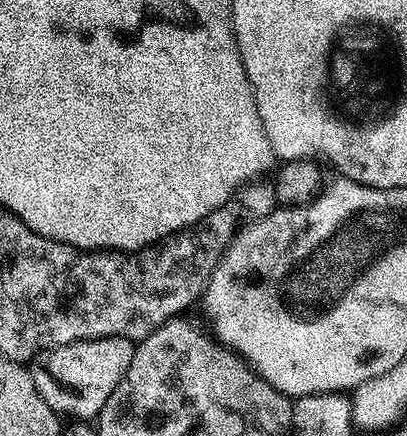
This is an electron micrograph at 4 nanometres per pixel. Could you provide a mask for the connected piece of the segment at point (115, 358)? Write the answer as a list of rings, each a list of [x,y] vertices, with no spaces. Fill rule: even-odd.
[[[125,337],[76,341],[70,345],[44,349],[28,362],[27,368],[39,395],[43,395],[43,399],[56,413],[66,418],[69,416],[69,419],[93,419],[100,414],[111,391],[119,387],[123,375],[127,375],[134,348],[134,342]]]

